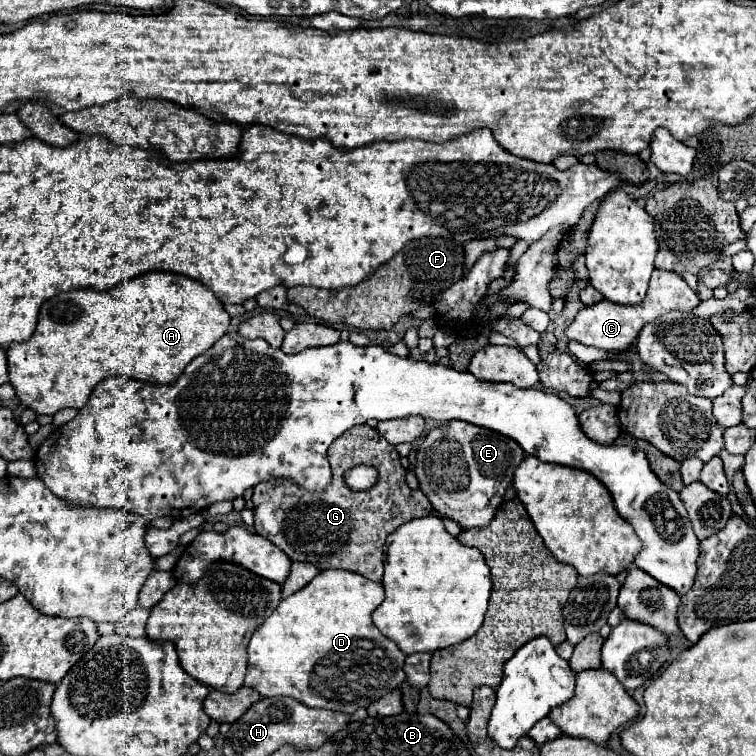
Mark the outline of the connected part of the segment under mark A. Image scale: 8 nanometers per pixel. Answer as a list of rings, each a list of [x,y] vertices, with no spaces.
[[[159,271],[159,273],[143,273],[137,275],[129,281],[119,283],[117,287],[109,289],[109,291],[95,291],[95,289],[75,289],[75,291],[67,291],[67,293],[57,293],[53,299],[45,301],[45,305],[39,309],[39,323],[37,329],[33,333],[33,337],[25,343],[11,343],[7,349],[7,365],[9,365],[9,383],[15,389],[15,395],[19,399],[19,403],[23,403],[27,409],[33,409],[37,415],[55,415],[59,409],[81,409],[85,407],[85,403],[89,401],[89,395],[93,391],[93,387],[113,375],[121,375],[121,377],[129,377],[129,379],[137,379],[137,381],[147,381],[153,385],[165,385],[165,383],[173,383],[179,379],[179,375],[183,373],[185,365],[191,363],[197,355],[205,353],[209,347],[213,347],[213,343],[225,335],[227,327],[229,327],[229,313],[223,309],[223,303],[213,295],[213,291],[209,291],[209,287],[205,287],[203,283],[197,283],[195,279],[189,279],[185,275],[175,275],[175,273],[167,273],[167,271]]]

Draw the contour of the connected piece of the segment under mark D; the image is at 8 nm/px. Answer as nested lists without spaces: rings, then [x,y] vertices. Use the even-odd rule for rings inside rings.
[[[339,569],[321,571],[309,585],[295,595],[283,599],[277,609],[265,619],[265,623],[253,633],[247,653],[247,675],[245,687],[257,689],[263,697],[293,697],[309,707],[333,709],[343,713],[355,713],[359,707],[369,707],[373,699],[405,681],[405,653],[385,637],[371,621],[371,613],[383,603],[383,585],[365,579],[363,575]]]

